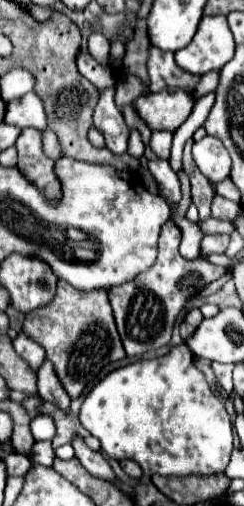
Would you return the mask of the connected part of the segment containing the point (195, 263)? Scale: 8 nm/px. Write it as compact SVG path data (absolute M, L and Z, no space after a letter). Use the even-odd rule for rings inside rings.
M169 219L163 227L161 227L161 235L159 235L159 257L155 261L153 267L149 267L147 271L139 273L131 283L123 283L119 287L113 287L109 291L109 301L115 313L115 321L117 321L117 329L121 335L121 341L125 345L127 357L135 357L135 355L143 355L147 351L155 351L159 347L169 345L171 341L171 333L175 327L175 319L181 313L181 309L185 307L185 303L189 299L193 299L195 295L199 295L209 283L217 281L219 277L223 277L228 268L216 266L204 259L195 259L187 261L179 255L177 251L179 247L179 231L173 225L173 221ZM199 271L201 275L201 287L191 289L189 285L183 285L183 277Z

